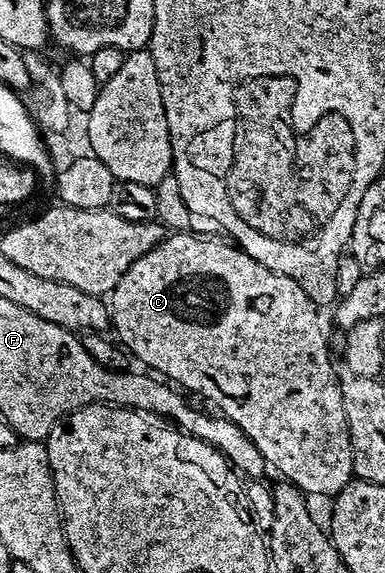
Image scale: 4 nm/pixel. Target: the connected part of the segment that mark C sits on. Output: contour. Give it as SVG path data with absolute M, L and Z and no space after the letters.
M174 232L163 237L147 254L140 256L140 260L131 264L124 276L120 276L120 284L116 284L116 288L108 295L110 326L118 333L117 341L137 361L139 358L144 365L151 366L146 368L151 371L159 370L154 372L163 379L177 384L191 395L199 394L200 397L207 398L212 405L219 406L222 409L219 410L221 417L236 423L244 432L244 436L248 436L248 440L252 440L252 444L260 448L266 463L273 469L275 466L282 473L279 475L293 486L297 486L303 494L336 496L354 478L354 449L350 443L350 429L344 412L343 383L338 382L338 374L330 363L330 346L326 343L326 330L322 327L321 316L318 315L321 314L319 306L308 296L308 292L304 292L304 288L300 288L300 284L296 284L296 280L264 268L264 264L252 260L252 256L238 249L237 245L229 241L213 242L210 238L197 238L196 235L194 232Z

